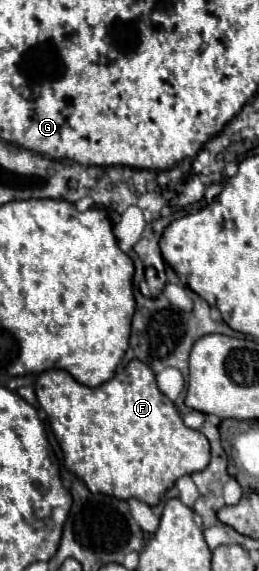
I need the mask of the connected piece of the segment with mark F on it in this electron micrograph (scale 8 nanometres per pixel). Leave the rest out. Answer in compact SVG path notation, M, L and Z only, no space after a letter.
M130 361L122 373L94 389L78 383L62 369L40 373L34 389L38 403L46 411L52 431L64 451L66 469L76 473L92 493L114 495L116 499L124 501L134 497L146 505L158 505L160 495L164 495L182 475L204 471L210 463L208 439L200 431L182 423L174 403L160 393L152 369L142 361Z

